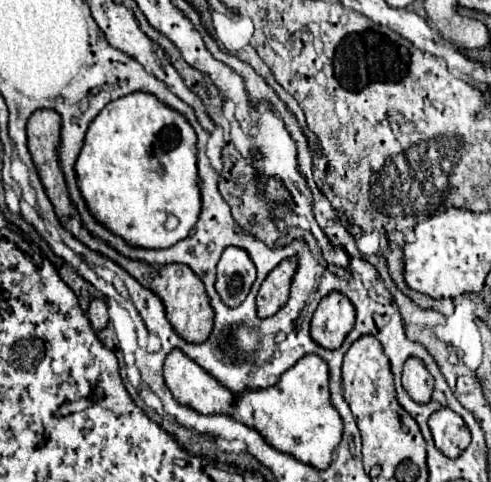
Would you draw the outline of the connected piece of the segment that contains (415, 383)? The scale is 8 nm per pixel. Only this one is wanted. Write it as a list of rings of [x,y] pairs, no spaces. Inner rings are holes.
[[[408,358],[404,364],[402,384],[416,402],[428,402],[434,390],[434,378],[418,358]]]

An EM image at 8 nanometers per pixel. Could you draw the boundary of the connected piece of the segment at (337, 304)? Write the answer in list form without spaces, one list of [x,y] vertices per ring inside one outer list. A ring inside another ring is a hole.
[[[330,292],[324,296],[312,316],[310,336],[324,348],[338,348],[346,334],[354,328],[356,312],[352,302],[342,292]]]

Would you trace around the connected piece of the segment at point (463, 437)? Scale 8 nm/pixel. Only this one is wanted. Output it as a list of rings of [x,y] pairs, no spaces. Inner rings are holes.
[[[440,408],[430,416],[430,432],[434,436],[436,448],[448,458],[458,458],[470,444],[470,430],[462,416],[450,408]]]

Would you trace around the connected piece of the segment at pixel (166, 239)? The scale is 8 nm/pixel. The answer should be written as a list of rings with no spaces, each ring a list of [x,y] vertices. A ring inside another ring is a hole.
[[[132,92],[106,104],[90,124],[84,148],[76,160],[78,186],[94,218],[114,234],[122,236],[128,244],[140,248],[170,248],[184,240],[192,232],[198,222],[198,212],[202,210],[196,140],[196,132],[184,114],[160,102],[154,94]],[[168,214],[178,218],[178,226],[174,230],[164,228]]]

